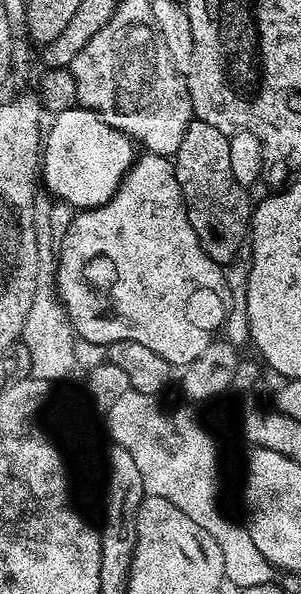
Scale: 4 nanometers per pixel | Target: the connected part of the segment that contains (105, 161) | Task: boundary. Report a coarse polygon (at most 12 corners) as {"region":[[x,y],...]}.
{"region":[[98,112],[56,113],[43,184],[77,210],[115,194],[135,144]]}

